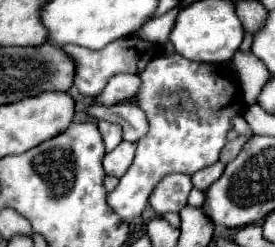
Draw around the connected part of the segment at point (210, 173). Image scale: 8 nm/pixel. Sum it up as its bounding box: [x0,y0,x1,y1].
[192,162,224,190]

